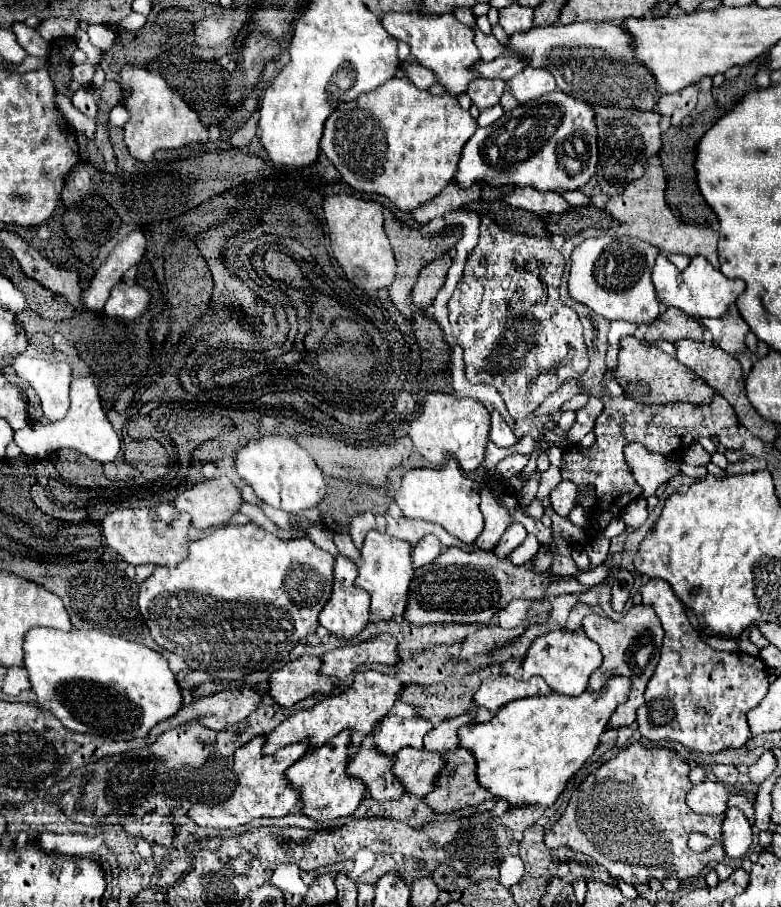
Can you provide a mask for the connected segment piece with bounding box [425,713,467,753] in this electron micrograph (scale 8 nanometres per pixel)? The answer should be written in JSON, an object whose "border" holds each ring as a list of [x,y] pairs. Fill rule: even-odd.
{"border":[[[467,713],[441,721],[441,725],[433,727],[425,735],[425,749],[427,751],[437,751],[437,753],[453,751],[453,747],[457,745],[457,729],[463,727],[465,723],[467,723]]]}

